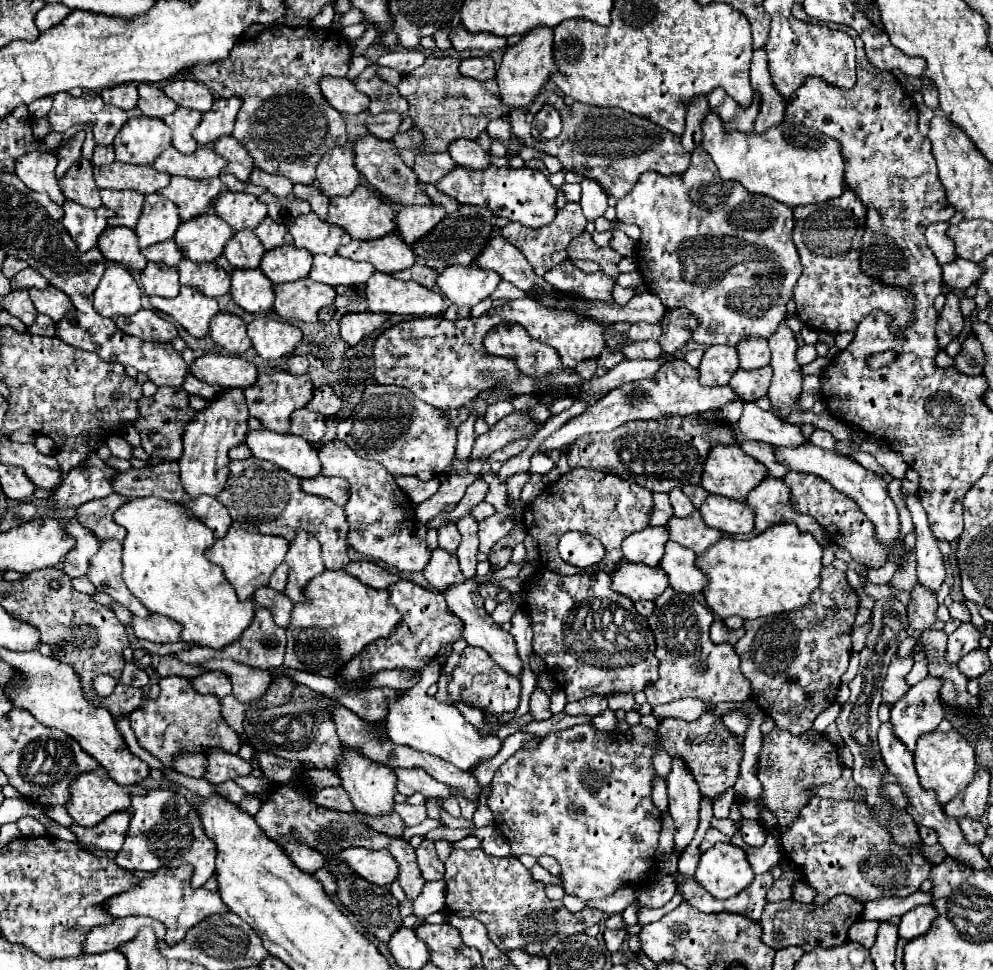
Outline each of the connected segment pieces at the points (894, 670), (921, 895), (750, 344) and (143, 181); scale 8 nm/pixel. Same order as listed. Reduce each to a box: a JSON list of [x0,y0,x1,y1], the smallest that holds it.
[[884,656,914,704],[862,892,934,920],[736,336,770,370],[94,162,170,194]]

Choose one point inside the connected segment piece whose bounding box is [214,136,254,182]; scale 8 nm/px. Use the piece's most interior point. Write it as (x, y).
(240, 163)

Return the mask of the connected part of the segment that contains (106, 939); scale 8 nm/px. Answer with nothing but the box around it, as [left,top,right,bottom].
[84,916,166,954]

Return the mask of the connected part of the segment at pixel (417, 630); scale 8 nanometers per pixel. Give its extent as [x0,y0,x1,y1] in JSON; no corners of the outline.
[338,580,464,684]

